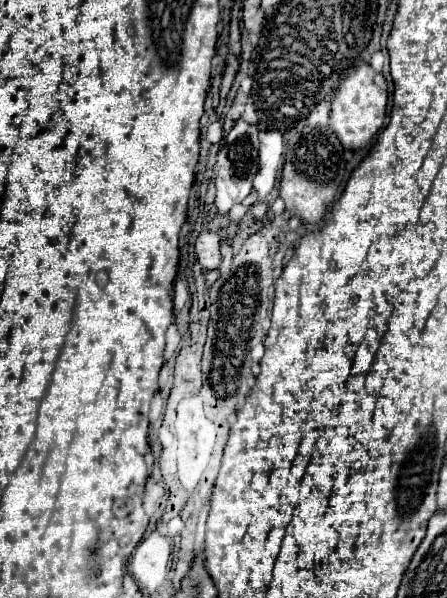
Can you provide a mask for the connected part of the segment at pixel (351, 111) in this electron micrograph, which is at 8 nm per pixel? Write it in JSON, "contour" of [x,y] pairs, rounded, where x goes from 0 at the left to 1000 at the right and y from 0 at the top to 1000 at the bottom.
{"contour":[[[805,107],[783,127],[774,127],[743,164],[738,184],[738,214],[765,237],[770,251],[810,251],[819,247],[850,221],[864,197],[864,137],[855,124],[841,124],[828,107]]]}

